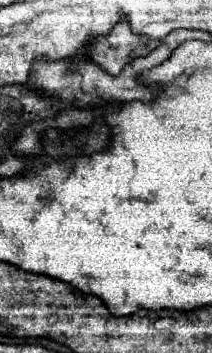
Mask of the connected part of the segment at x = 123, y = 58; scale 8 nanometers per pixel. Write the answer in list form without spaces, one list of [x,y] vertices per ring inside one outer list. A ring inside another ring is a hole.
[[[120,22],[116,24],[116,28],[112,28],[108,36],[96,38],[96,42],[90,44],[88,54],[96,64],[102,66],[102,70],[106,70],[112,76],[118,76],[130,60],[138,56],[146,56],[158,44],[160,42],[156,40],[152,42],[148,38],[134,36],[130,32],[128,22]]]

